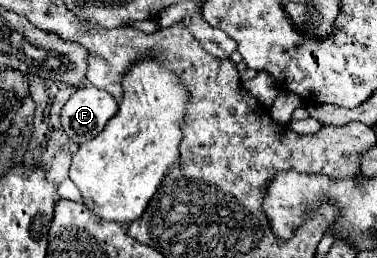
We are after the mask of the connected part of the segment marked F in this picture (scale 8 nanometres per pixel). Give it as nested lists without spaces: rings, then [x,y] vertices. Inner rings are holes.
[[[88,86],[88,88],[78,88],[70,100],[64,104],[62,108],[62,128],[66,132],[66,136],[76,142],[76,144],[84,144],[88,140],[92,140],[94,136],[98,136],[106,122],[118,112],[118,102],[104,90],[98,90],[94,86]]]

